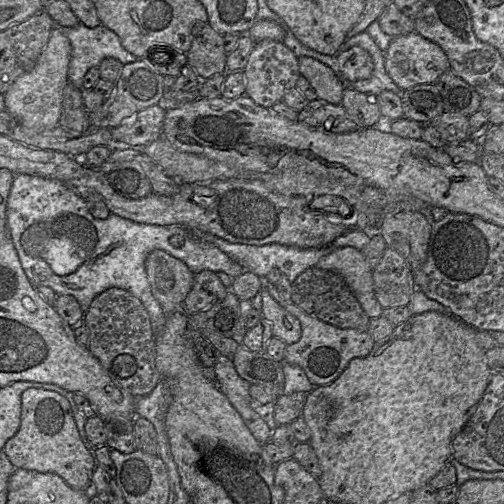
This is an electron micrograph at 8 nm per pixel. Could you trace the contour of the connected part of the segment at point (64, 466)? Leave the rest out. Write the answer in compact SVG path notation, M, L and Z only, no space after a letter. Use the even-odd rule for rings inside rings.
M28 388L23 391L19 429L2 450L16 469L56 474L71 488L83 492L89 489L97 466L93 452L87 450L81 441L66 399L44 389Z

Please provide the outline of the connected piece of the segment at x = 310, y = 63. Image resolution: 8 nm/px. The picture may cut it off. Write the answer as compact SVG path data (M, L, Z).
M308 56L298 58L300 75L309 81L317 99L334 105L340 104L346 86L344 81L322 62Z

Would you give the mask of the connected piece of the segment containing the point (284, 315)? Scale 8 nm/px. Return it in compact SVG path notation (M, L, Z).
M264 288L260 290L262 298L261 315L271 325L272 336L285 344L297 342L301 337L299 320L281 307Z

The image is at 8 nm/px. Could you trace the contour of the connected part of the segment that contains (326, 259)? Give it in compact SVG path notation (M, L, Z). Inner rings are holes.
M351 246L337 248L322 257L316 267L340 274L370 319L382 315L384 309L375 295L373 269L361 250Z

